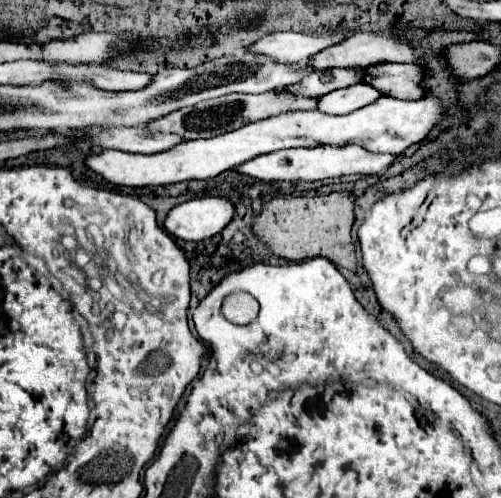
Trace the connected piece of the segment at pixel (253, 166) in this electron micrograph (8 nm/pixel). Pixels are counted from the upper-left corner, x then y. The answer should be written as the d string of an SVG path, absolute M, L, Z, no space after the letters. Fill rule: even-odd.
M314 146L314 148L294 148L294 150L276 150L270 154L256 156L236 170L270 182L270 180L324 180L324 178L340 178L348 174L378 174L380 170L388 168L398 156L396 154L370 154L362 150L362 146Z

